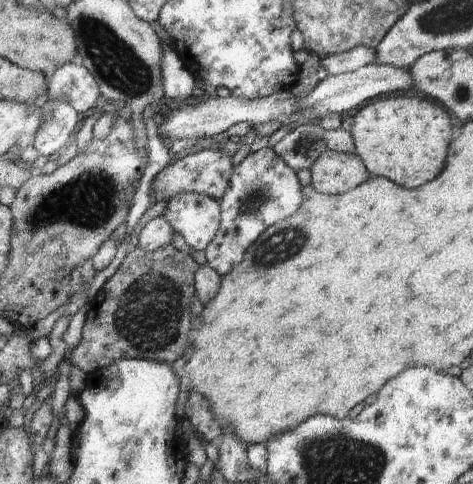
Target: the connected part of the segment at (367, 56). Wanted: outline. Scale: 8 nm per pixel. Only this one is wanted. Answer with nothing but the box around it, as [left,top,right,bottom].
[320,46,377,75]

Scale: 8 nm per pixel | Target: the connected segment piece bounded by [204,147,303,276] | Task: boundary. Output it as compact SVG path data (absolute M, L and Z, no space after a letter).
M272 148L252 152L234 167L225 194L219 201L220 223L216 237L204 250L208 265L220 276L229 274L243 260L247 249L270 226L286 221L302 205L302 184L292 168Z

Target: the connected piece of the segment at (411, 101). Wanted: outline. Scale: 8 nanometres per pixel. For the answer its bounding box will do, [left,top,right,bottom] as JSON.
[349,94,455,188]

